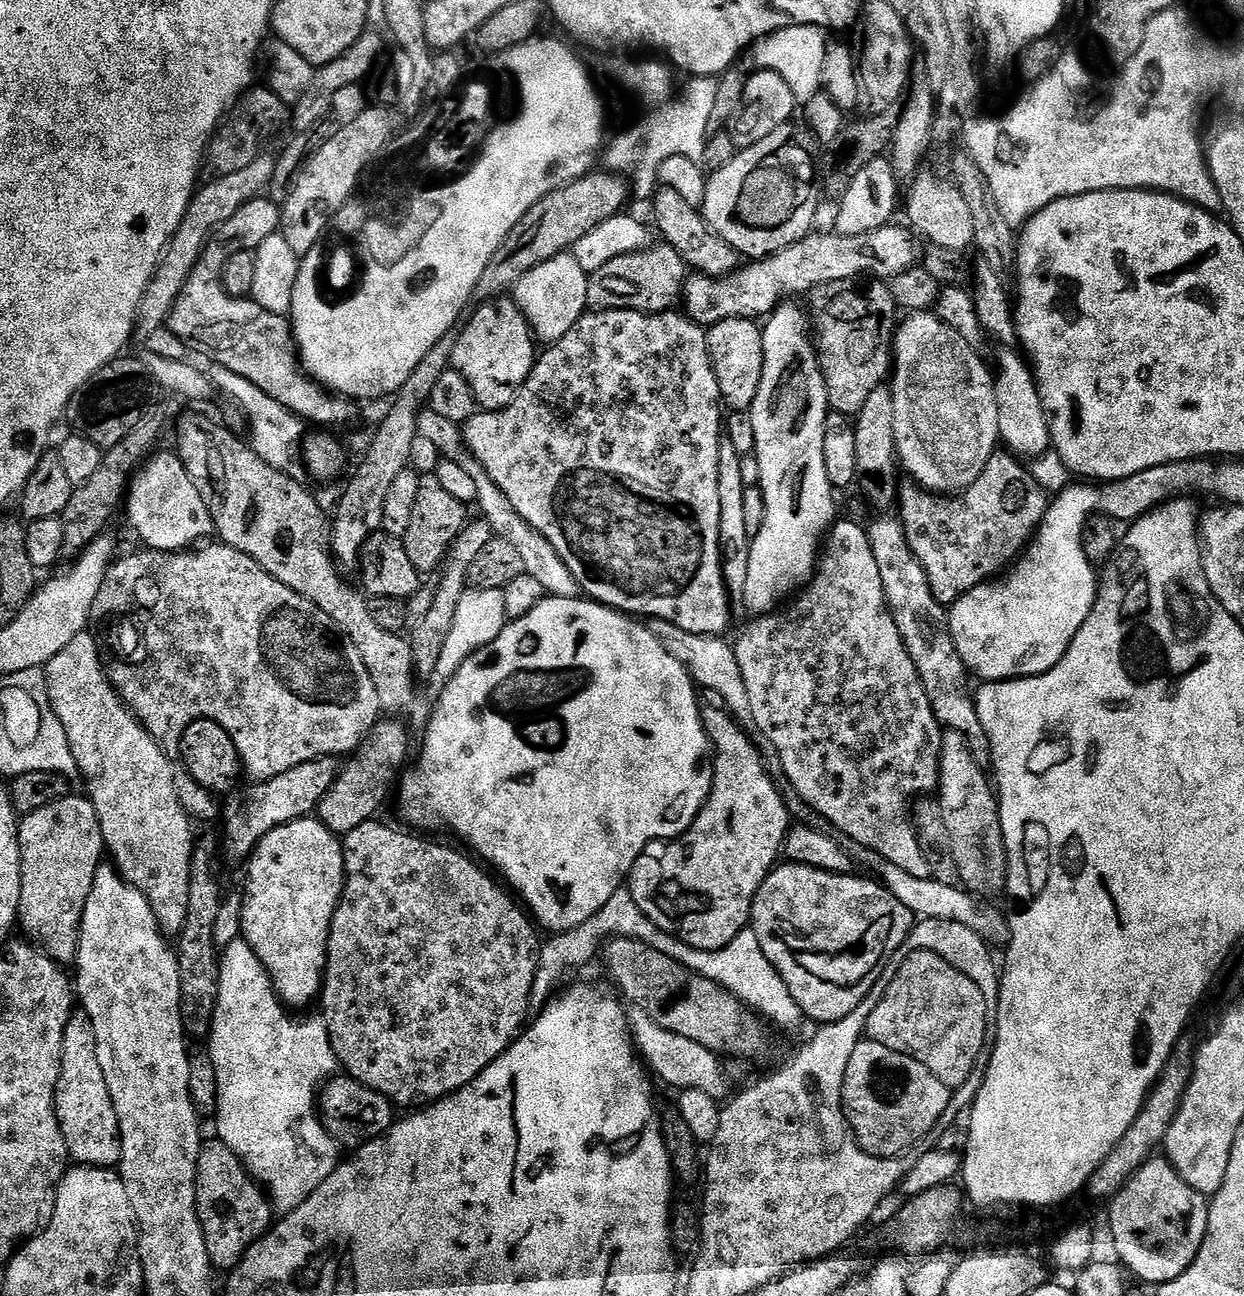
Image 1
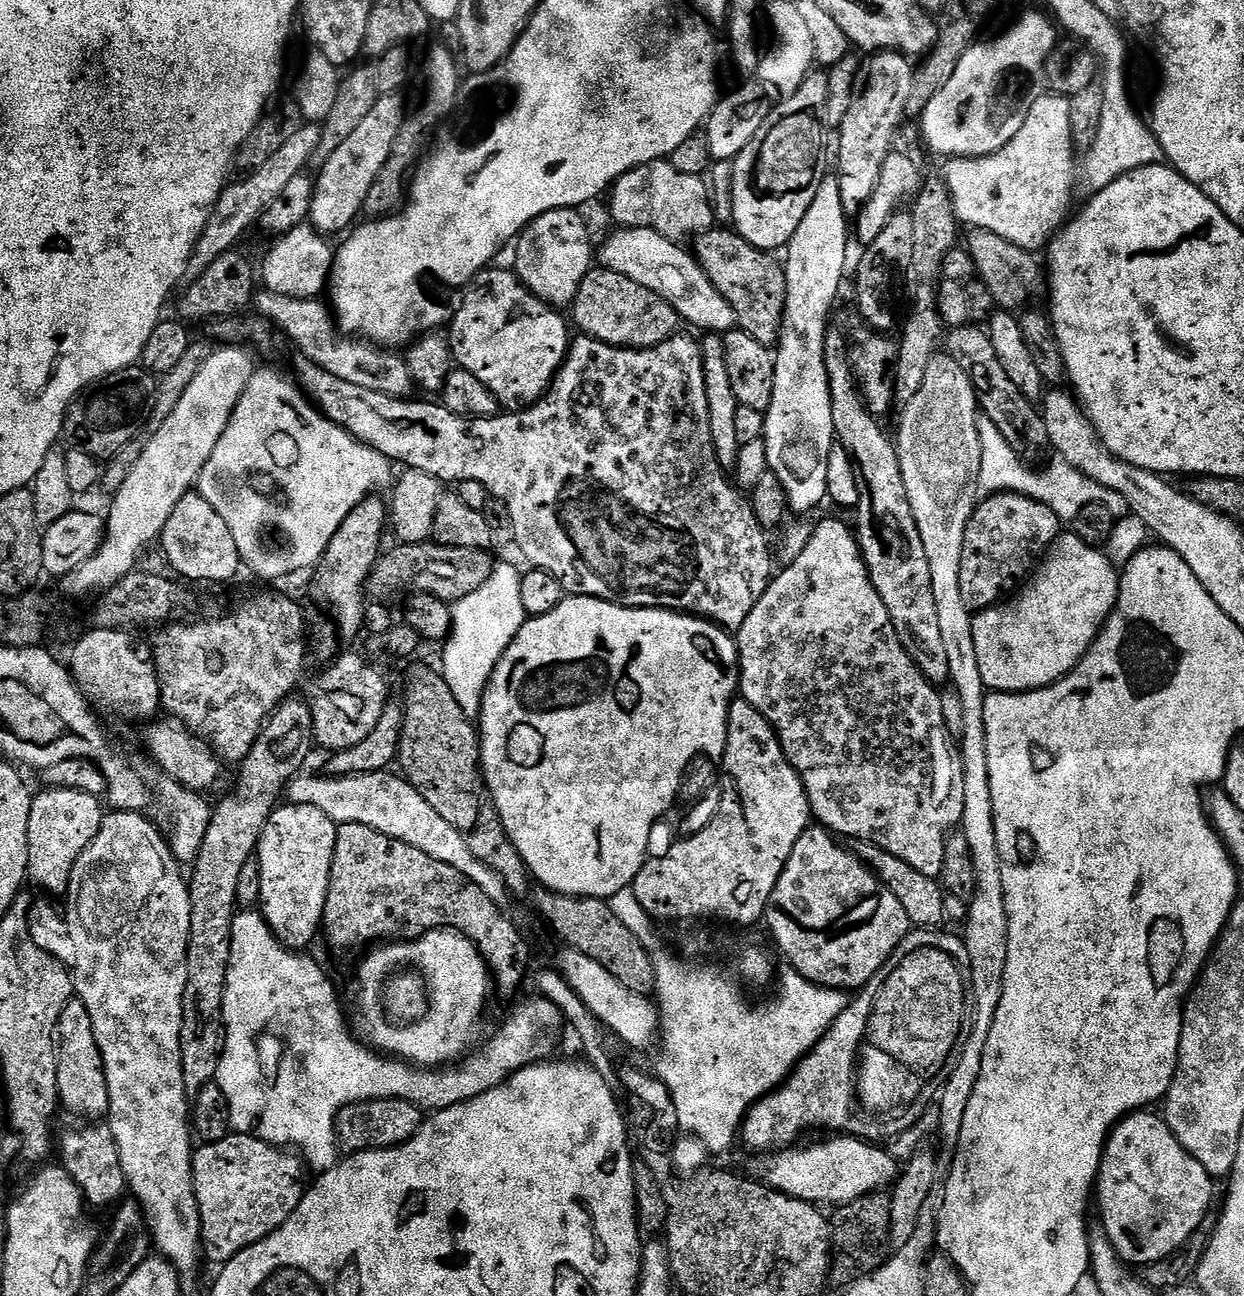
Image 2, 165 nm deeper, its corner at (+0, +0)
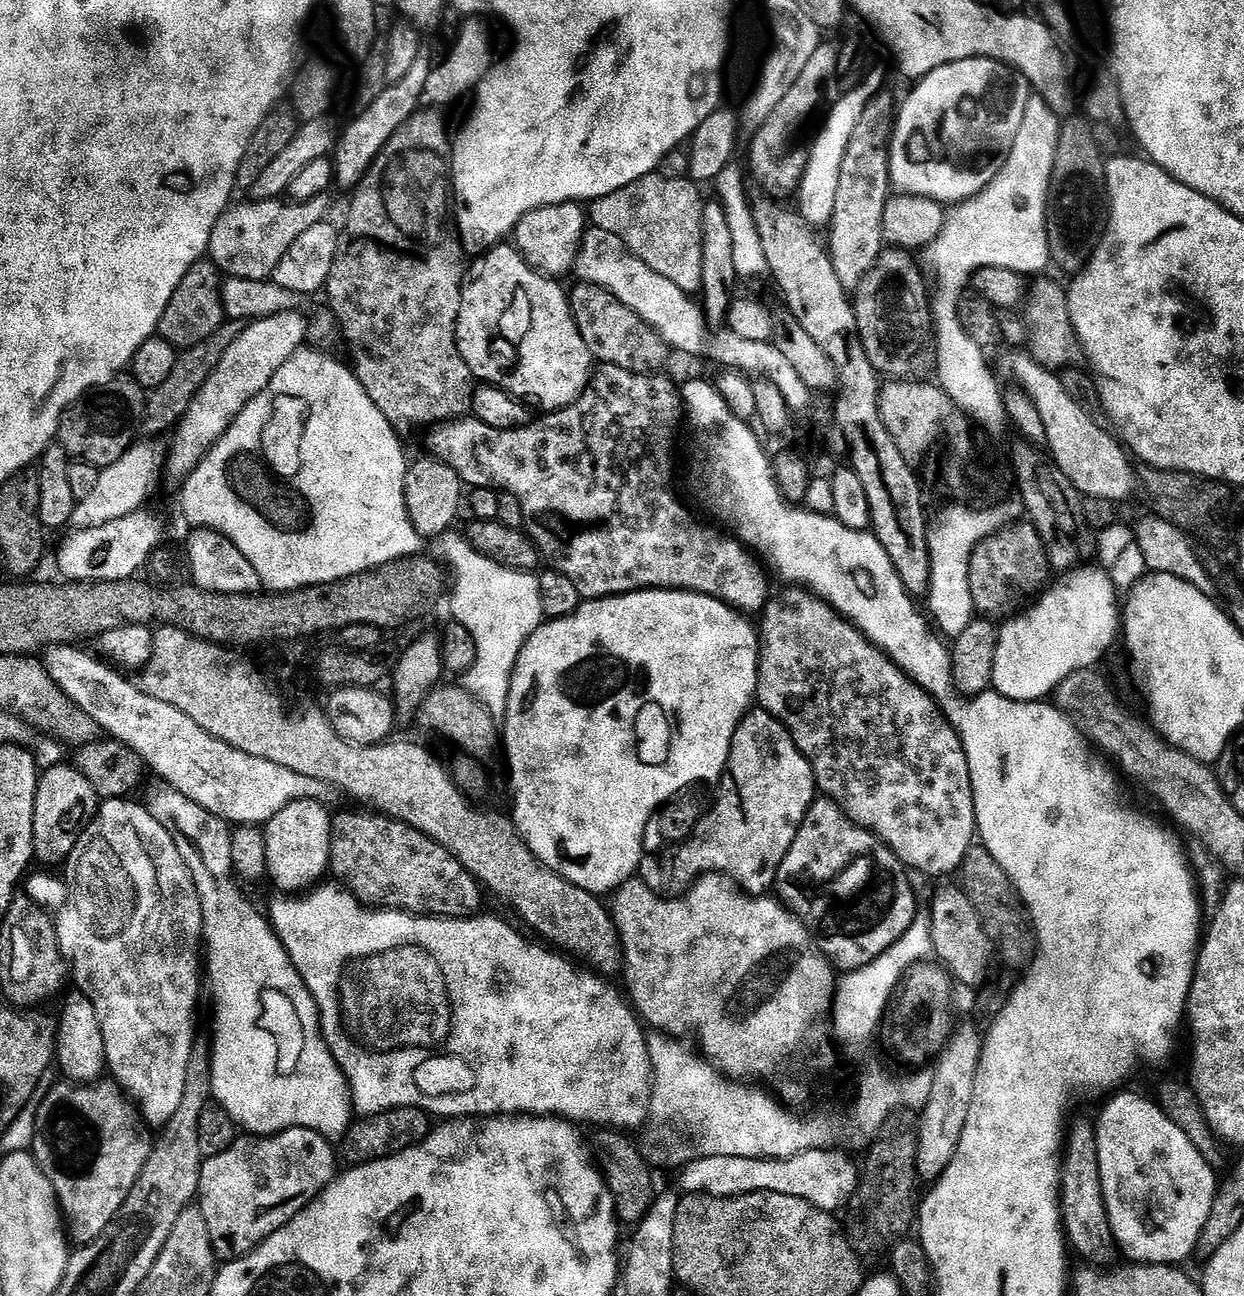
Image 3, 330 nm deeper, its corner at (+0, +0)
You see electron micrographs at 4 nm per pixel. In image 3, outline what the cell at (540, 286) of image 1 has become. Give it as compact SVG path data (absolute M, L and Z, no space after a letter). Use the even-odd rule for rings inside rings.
M579 203L546 204L542 208L530 210L516 223L514 244L522 253L528 267L536 269L545 277L571 273L576 266L576 255L580 253L580 244L589 227L590 220Z

